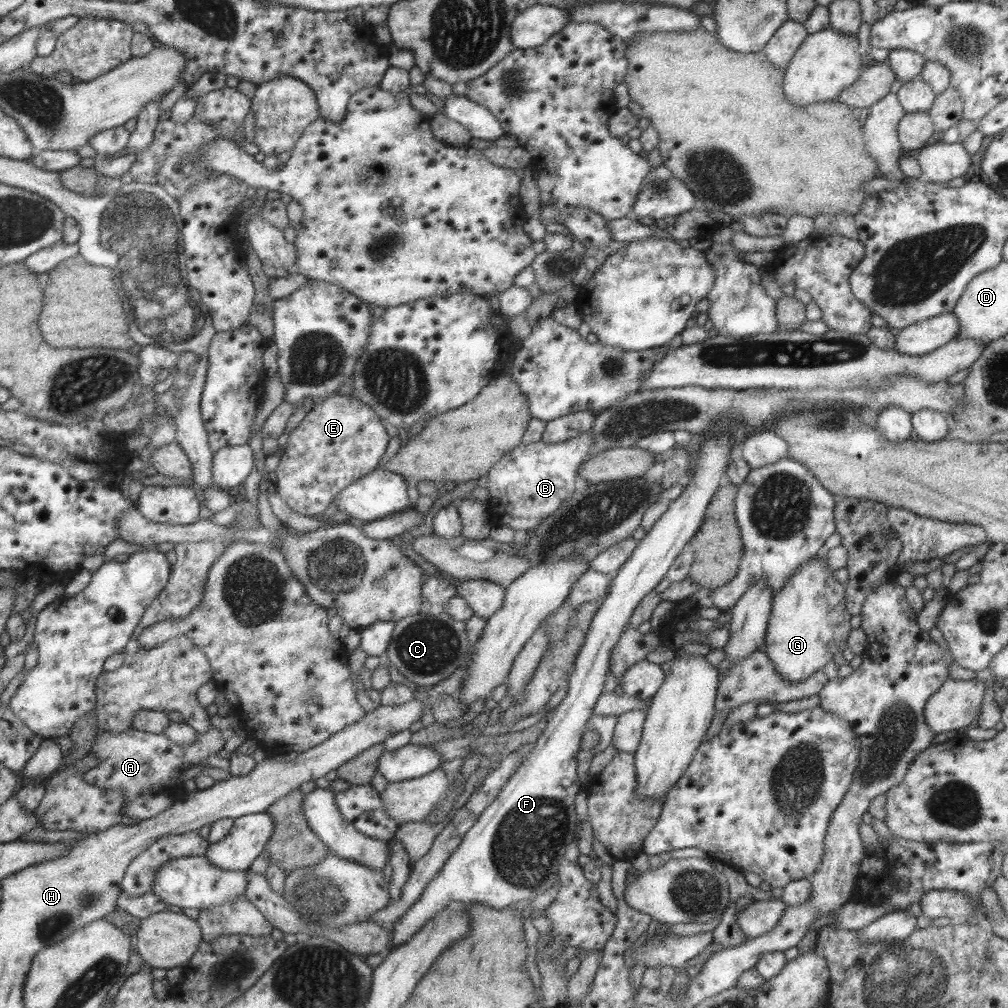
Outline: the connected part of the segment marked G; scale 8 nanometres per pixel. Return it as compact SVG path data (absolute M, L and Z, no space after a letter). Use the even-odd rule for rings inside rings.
M818 556L798 568L787 584L777 594L773 594L771 612L765 629L763 652L773 665L774 671L787 682L799 684L814 672L822 669L834 654L841 653L846 647L850 614L845 608L844 585L833 578L833 570L829 570Z

